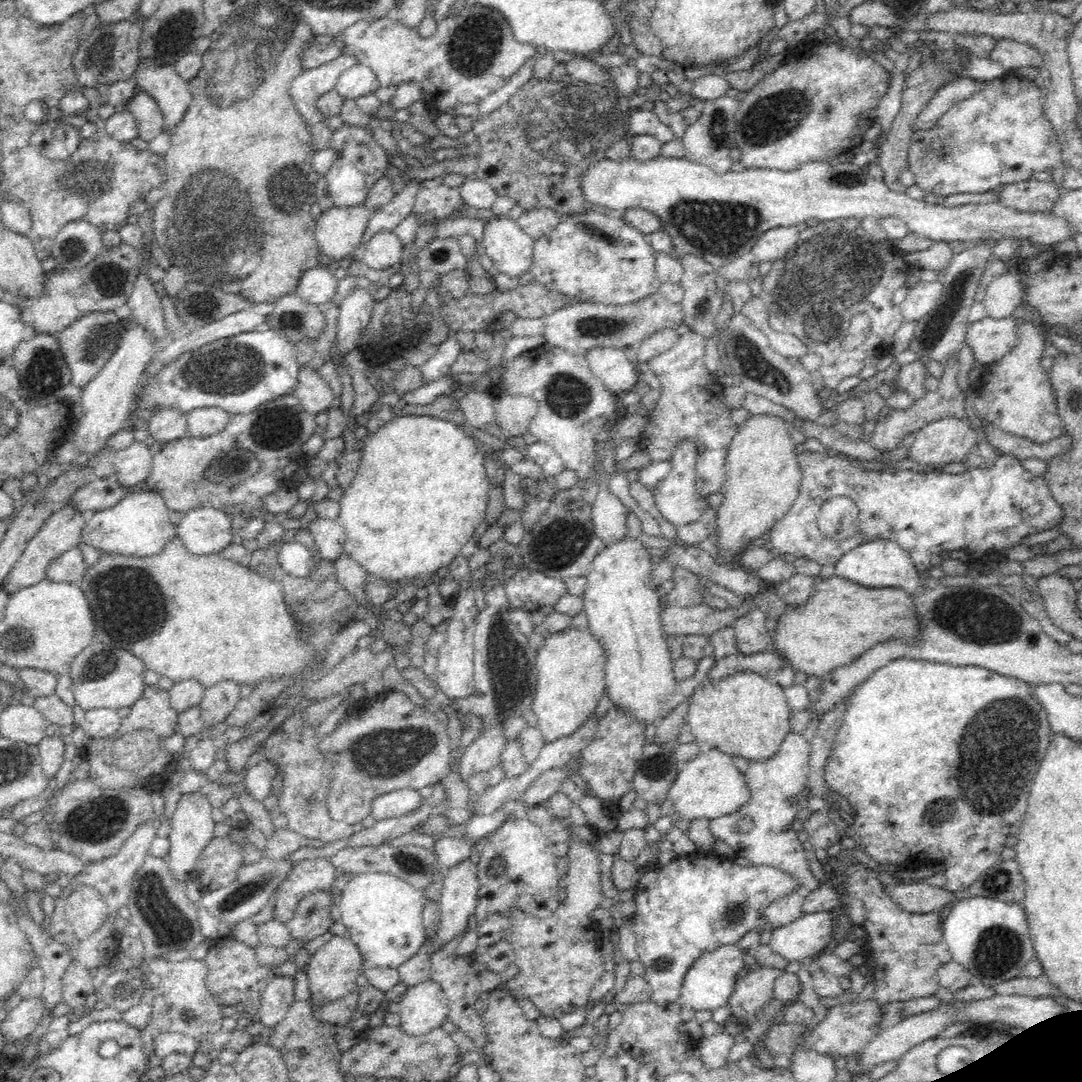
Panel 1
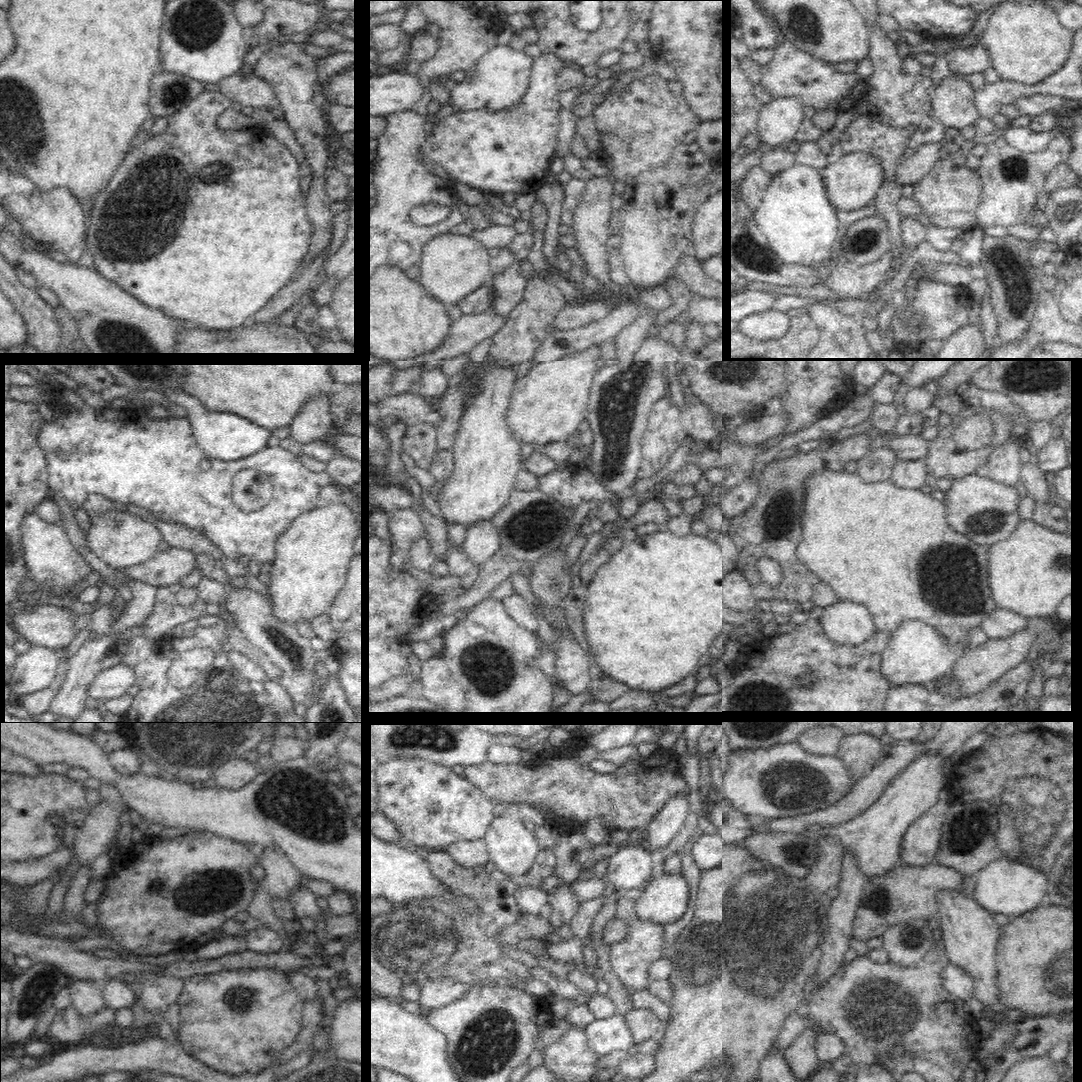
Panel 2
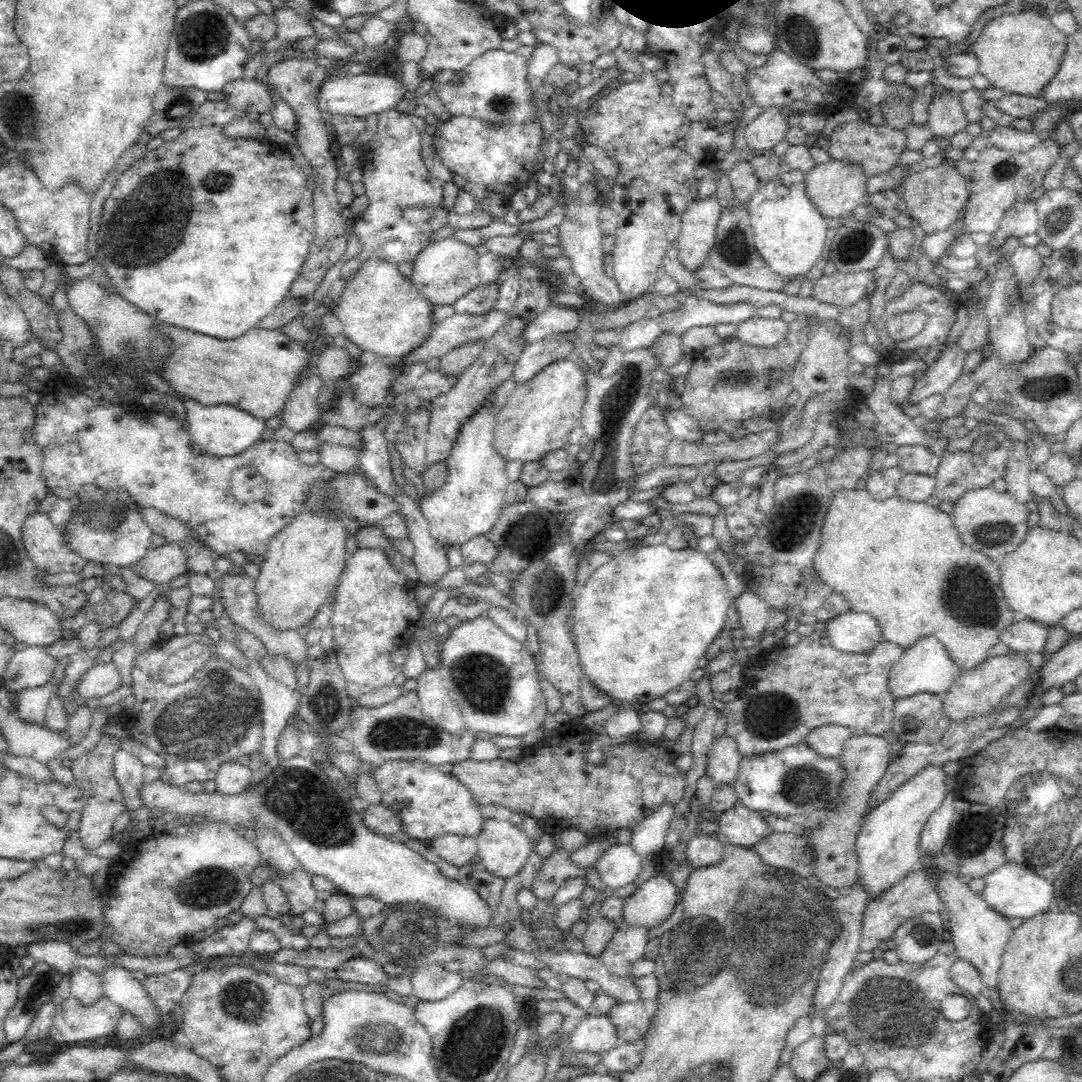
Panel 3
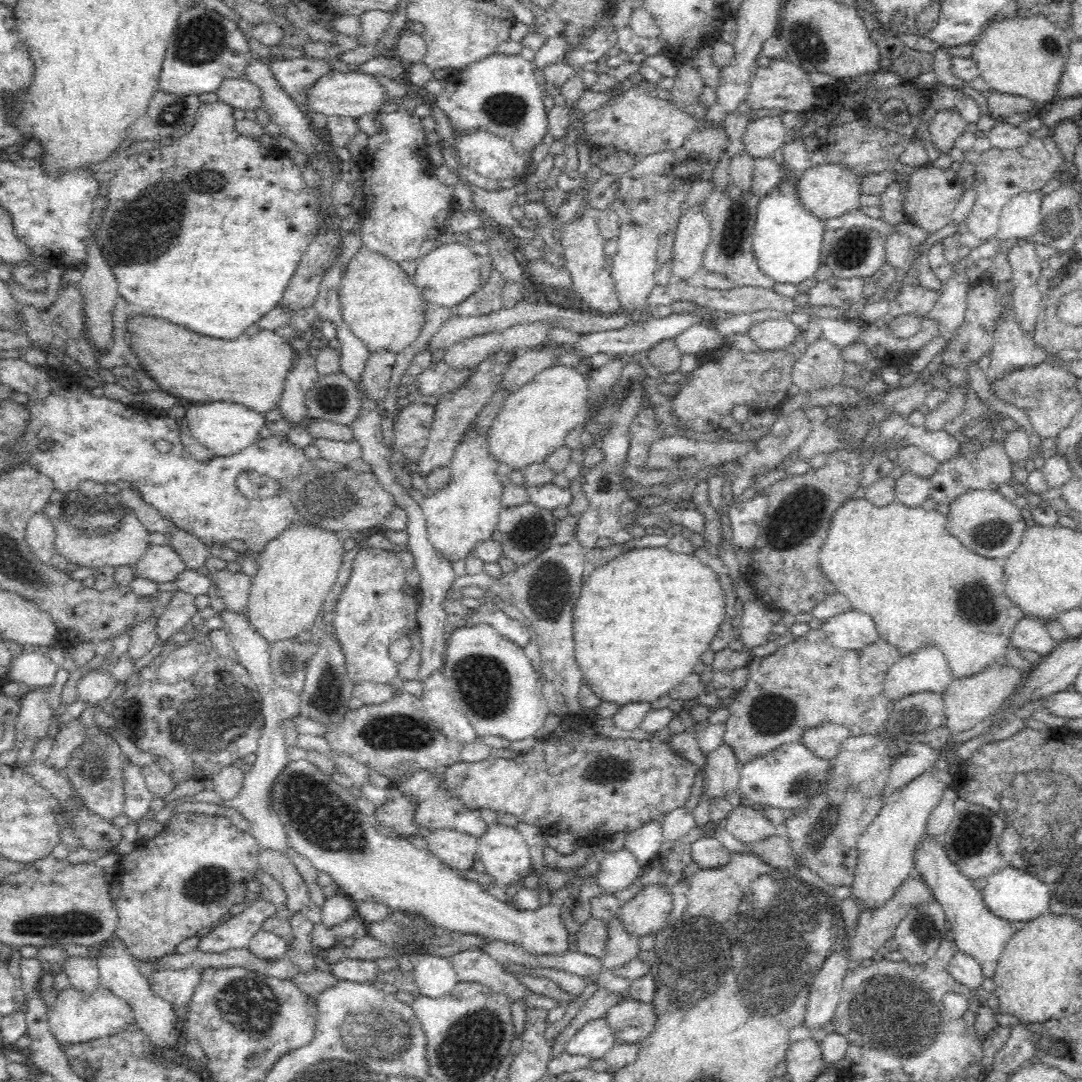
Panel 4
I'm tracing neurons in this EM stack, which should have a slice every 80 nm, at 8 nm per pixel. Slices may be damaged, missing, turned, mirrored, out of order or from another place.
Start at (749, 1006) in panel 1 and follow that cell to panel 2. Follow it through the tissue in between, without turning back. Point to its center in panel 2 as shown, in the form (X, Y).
(467, 34)

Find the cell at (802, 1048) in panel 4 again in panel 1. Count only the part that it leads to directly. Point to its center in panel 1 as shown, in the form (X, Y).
(147, 115)

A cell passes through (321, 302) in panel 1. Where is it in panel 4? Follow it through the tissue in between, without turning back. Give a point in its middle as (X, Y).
(708, 853)

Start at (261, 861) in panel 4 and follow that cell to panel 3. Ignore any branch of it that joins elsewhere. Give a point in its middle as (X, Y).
(298, 887)

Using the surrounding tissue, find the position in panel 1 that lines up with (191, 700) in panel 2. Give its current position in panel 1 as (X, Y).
(845, 301)

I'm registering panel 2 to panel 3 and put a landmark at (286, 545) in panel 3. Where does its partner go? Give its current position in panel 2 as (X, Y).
(291, 549)

